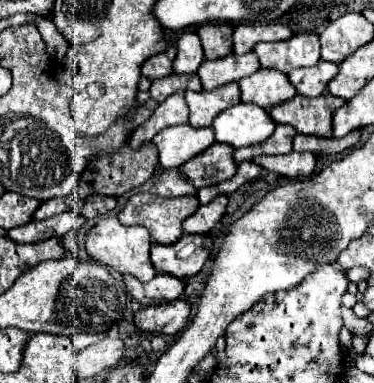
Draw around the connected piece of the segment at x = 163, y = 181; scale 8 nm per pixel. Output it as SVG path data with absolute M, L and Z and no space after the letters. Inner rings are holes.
M164 169L158 173L154 191L160 197L184 197L184 195L196 195L198 191L192 187L192 183L180 173L180 169Z

